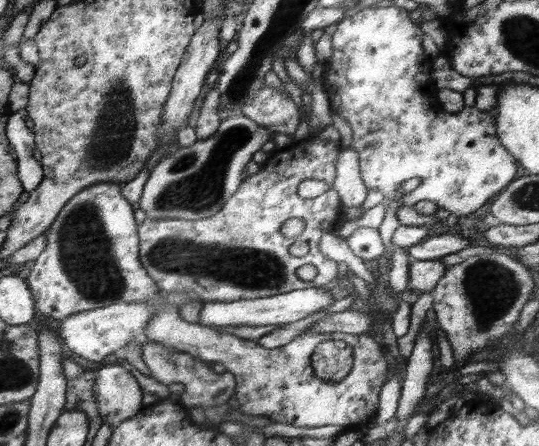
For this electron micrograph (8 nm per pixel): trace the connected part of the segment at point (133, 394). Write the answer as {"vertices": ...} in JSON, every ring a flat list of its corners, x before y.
{"vertices":[[106,364,99,369,95,389,101,418,112,429,143,409,138,381,120,364]]}

